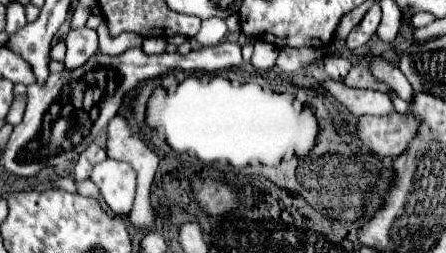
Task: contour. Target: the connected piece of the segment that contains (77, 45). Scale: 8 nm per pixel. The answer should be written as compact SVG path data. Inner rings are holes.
M89 27L71 29L65 37L65 45L67 45L65 69L73 71L81 67L93 53L97 53L99 49L97 31Z

